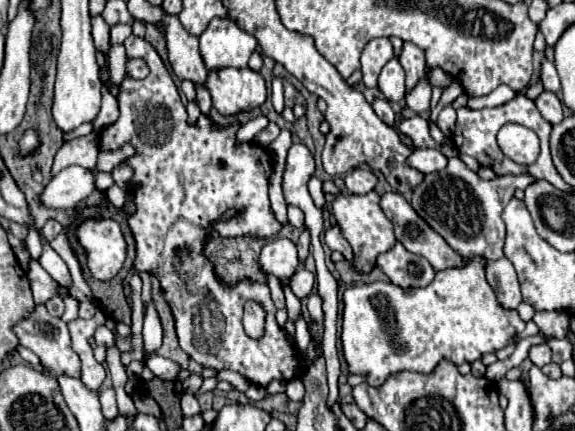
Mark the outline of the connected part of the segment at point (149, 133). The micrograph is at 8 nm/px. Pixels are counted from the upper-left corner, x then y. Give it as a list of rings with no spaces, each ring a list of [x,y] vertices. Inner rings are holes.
[[[129,36],[129,38],[125,40],[125,50],[127,50],[127,58],[141,58],[141,60],[145,60],[145,64],[149,66],[149,76],[143,78],[143,80],[135,80],[135,78],[131,78],[131,76],[125,76],[125,78],[123,78],[123,82],[119,84],[119,92],[117,92],[117,102],[119,102],[121,114],[119,114],[119,118],[117,118],[113,124],[105,126],[105,128],[99,132],[99,142],[97,142],[97,144],[99,144],[99,150],[101,150],[101,152],[115,152],[115,150],[119,150],[119,148],[125,146],[125,144],[131,144],[131,146],[135,148],[135,154],[125,160],[125,162],[131,166],[131,170],[133,170],[133,176],[131,176],[131,192],[133,192],[133,194],[131,194],[131,202],[133,202],[135,210],[127,216],[129,226],[131,226],[133,236],[135,236],[135,242],[137,242],[137,256],[135,256],[135,260],[133,260],[133,270],[135,270],[135,272],[149,272],[149,274],[157,276],[157,280],[161,282],[163,298],[167,300],[167,304],[169,304],[169,308],[171,308],[171,312],[173,312],[179,346],[183,348],[183,352],[189,354],[189,358],[193,358],[193,360],[199,362],[201,366],[205,366],[205,368],[215,368],[215,370],[223,370],[223,368],[225,368],[225,370],[235,370],[235,372],[239,372],[241,376],[245,376],[251,384],[257,384],[257,386],[263,386],[263,388],[265,388],[269,382],[273,382],[273,380],[285,380],[285,382],[289,382],[289,380],[293,380],[293,378],[299,378],[299,374],[303,372],[303,364],[305,364],[305,362],[303,362],[303,356],[301,356],[299,348],[293,344],[293,340],[283,332],[283,328],[281,328],[281,326],[277,324],[277,320],[275,320],[277,308],[275,308],[275,304],[273,304],[273,300],[271,300],[269,286],[263,284],[263,282],[249,280],[249,278],[243,278],[243,280],[239,280],[239,282],[233,284],[233,286],[231,286],[231,284],[225,284],[225,282],[221,280],[221,276],[215,272],[215,264],[213,264],[213,262],[205,256],[205,252],[203,252],[203,250],[205,250],[205,242],[207,242],[209,238],[213,238],[213,232],[219,234],[221,238],[247,238],[247,236],[255,236],[255,238],[261,238],[261,240],[267,240],[267,238],[279,234],[281,224],[273,218],[273,214],[271,214],[271,210],[269,210],[269,194],[267,194],[267,192],[269,192],[269,178],[271,178],[271,174],[273,174],[273,152],[271,152],[269,148],[259,146],[259,144],[253,144],[253,142],[239,142],[235,134],[237,134],[237,130],[241,128],[241,124],[239,124],[237,120],[231,122],[231,124],[225,126],[225,128],[215,128],[213,120],[211,120],[209,116],[201,114],[199,120],[195,122],[195,126],[189,126],[189,122],[187,122],[187,110],[185,110],[185,106],[183,106],[183,102],[181,102],[181,98],[179,98],[177,86],[175,86],[175,82],[171,80],[165,64],[161,62],[159,54],[155,52],[155,48],[153,48],[147,40],[143,40],[143,38]],[[231,208],[235,210],[235,216],[229,218],[229,220],[223,220],[223,214],[225,214],[227,210],[231,210]],[[247,300],[259,300],[265,308],[269,308],[269,312],[267,312],[267,330],[265,330],[265,336],[263,336],[261,340],[251,340],[251,338],[245,334],[245,330],[243,330],[241,314],[243,314],[243,304],[245,304]]]

